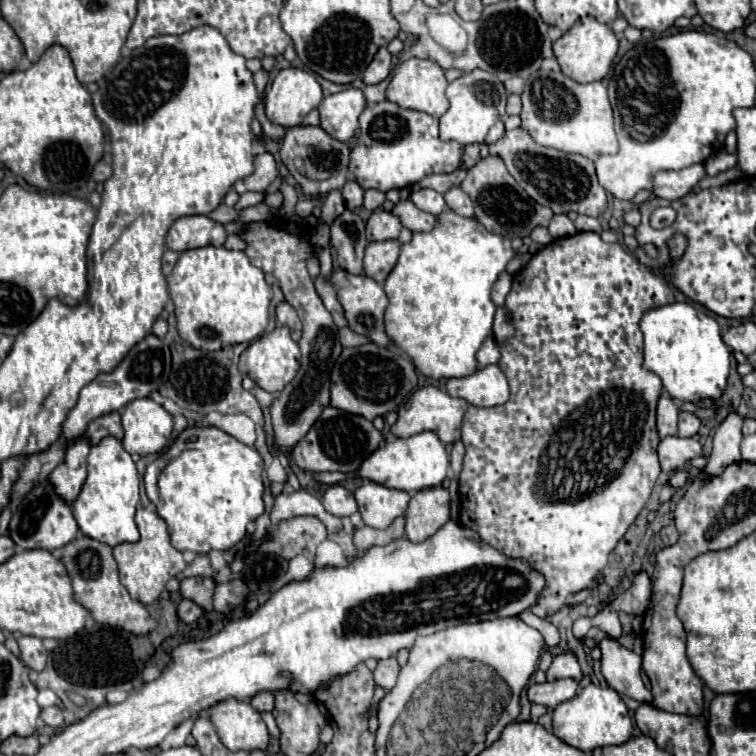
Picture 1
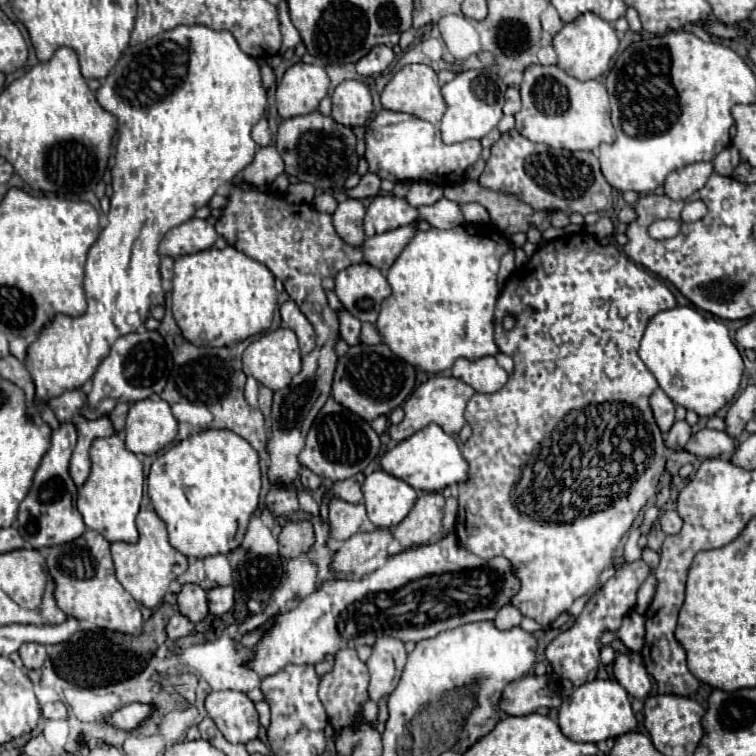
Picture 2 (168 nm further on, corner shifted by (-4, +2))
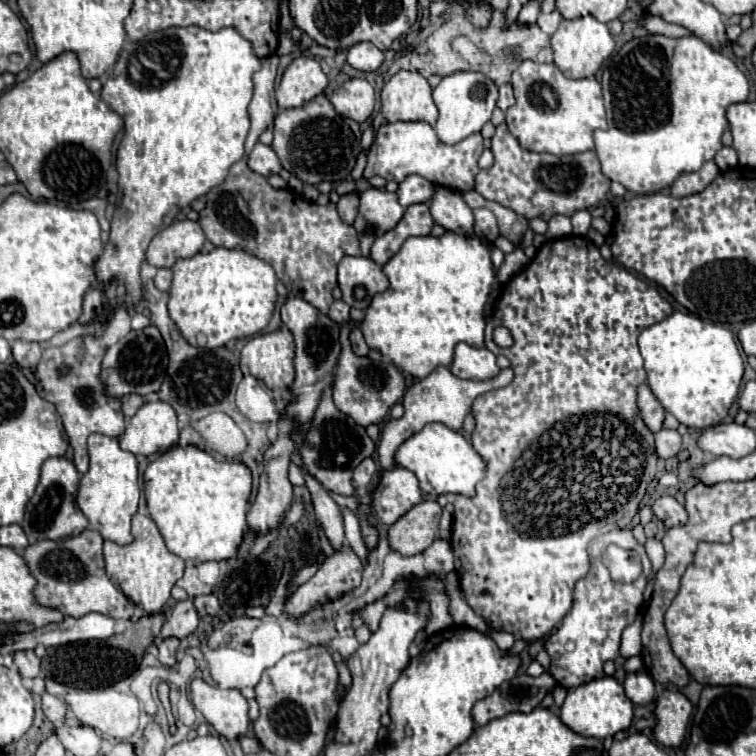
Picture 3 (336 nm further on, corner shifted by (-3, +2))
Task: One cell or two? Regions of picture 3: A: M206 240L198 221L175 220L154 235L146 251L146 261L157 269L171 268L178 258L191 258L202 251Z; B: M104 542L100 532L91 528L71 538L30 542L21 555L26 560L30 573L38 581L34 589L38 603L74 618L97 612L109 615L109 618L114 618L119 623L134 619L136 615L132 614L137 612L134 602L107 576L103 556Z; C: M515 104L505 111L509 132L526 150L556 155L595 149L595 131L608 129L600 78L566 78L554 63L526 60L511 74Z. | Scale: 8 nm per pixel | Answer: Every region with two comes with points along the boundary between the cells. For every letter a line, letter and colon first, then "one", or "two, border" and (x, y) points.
A: one
B: one
C: one

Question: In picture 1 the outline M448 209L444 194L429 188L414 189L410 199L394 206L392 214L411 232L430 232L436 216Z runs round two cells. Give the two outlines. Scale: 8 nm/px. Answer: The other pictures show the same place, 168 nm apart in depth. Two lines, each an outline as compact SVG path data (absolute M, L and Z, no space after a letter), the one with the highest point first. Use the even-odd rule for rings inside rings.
M431 187L412 190L410 200L419 210L428 212L433 216L439 216L441 212L448 209L444 194L432 190Z
M410 199L394 206L392 214L400 220L402 226L413 233L430 232L435 226L436 216L419 210Z

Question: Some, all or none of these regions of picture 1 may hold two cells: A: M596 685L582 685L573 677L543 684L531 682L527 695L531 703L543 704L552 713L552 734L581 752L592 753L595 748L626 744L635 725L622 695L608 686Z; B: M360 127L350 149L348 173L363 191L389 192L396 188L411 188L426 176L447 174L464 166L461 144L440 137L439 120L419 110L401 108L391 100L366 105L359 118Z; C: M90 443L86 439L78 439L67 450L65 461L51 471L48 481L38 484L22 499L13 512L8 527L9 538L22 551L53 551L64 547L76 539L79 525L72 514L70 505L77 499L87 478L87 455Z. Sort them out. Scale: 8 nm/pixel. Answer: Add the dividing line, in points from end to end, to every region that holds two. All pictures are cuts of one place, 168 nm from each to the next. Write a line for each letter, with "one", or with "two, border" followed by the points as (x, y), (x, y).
A: two, border (582, 685), (573, 697), (561, 701), (551, 712)
B: one
C: two, border (48, 480), (53, 490), (69, 505)

